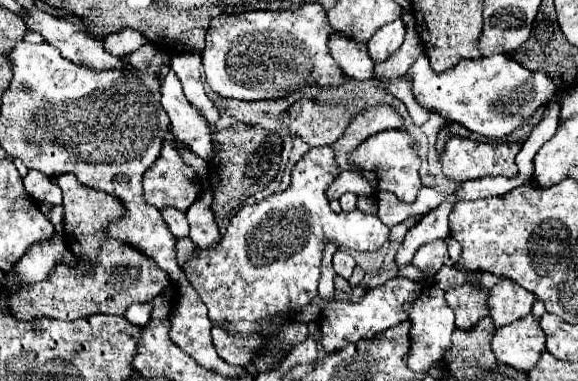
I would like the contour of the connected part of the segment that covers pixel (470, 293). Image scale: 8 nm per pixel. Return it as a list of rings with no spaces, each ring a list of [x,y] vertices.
[[[466,282],[460,288],[452,288],[446,292],[446,302],[456,314],[456,328],[458,330],[470,330],[474,328],[482,318],[490,316],[488,310],[488,298],[490,292],[476,288],[474,284]]]

